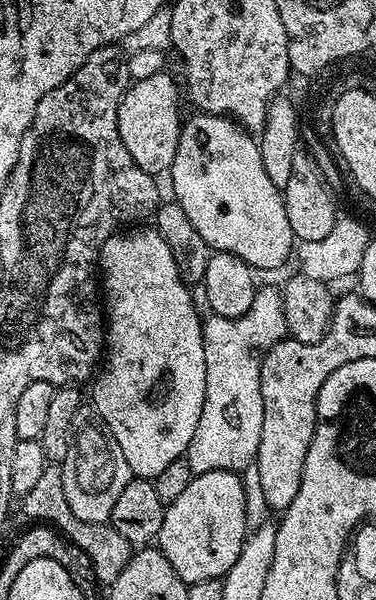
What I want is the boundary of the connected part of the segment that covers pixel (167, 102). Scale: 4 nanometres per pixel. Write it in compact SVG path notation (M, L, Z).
M170 72L148 76L148 80L134 82L120 100L120 140L124 148L128 148L128 156L132 156L134 163L149 174L161 176L169 171L176 156L176 144L180 140L183 121L184 114L178 111L178 86Z

